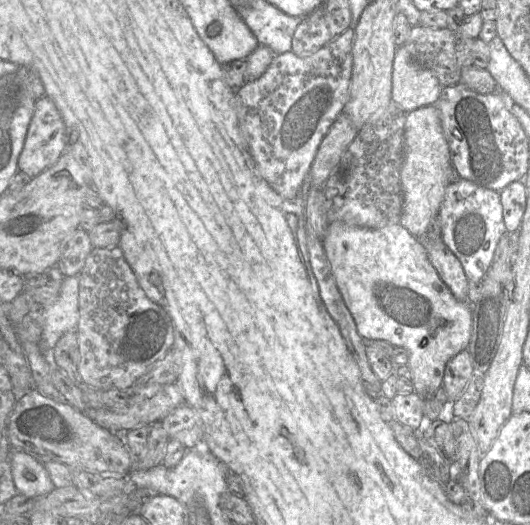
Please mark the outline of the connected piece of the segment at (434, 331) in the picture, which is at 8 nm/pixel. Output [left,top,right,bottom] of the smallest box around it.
[323,222,472,399]

